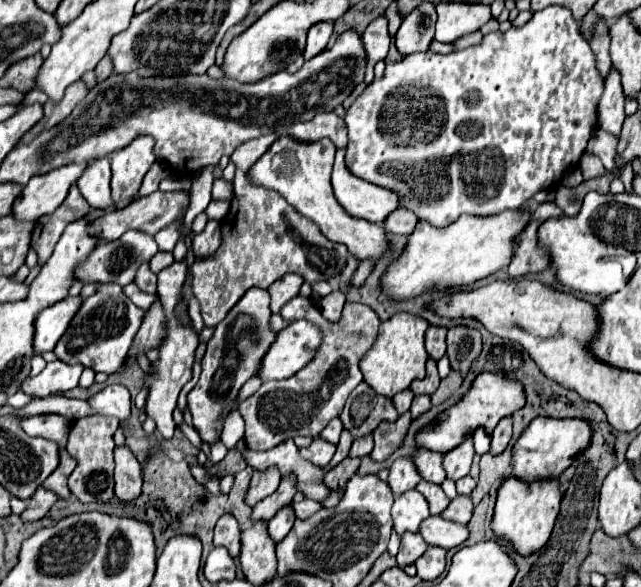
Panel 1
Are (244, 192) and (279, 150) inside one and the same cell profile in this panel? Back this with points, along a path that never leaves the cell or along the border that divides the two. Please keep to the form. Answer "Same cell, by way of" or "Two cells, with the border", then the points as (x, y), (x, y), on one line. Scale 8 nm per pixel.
Two cells, with the border (318, 140), (309, 142), (300, 141), (291, 135), (281, 136), (247, 170), (247, 180), (252, 185), (277, 191), (288, 202)

